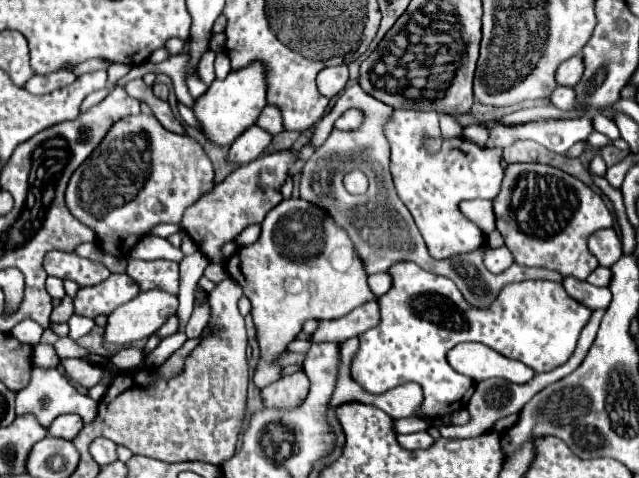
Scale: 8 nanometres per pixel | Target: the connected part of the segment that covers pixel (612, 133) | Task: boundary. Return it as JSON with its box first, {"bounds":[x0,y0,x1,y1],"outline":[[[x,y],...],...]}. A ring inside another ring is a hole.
{"bounds":[593,114,619,140],"outline":[[[595,114],[593,116],[593,124],[595,124],[595,130],[605,134],[607,138],[611,140],[617,140],[619,138],[619,128],[615,126],[615,122],[611,122],[609,118],[605,118],[603,114]]]}

